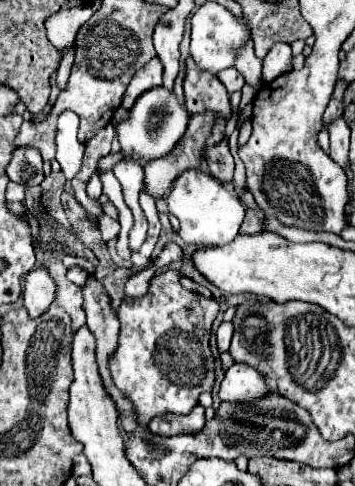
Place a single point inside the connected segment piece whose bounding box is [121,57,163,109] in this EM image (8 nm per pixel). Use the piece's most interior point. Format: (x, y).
(151, 75)

